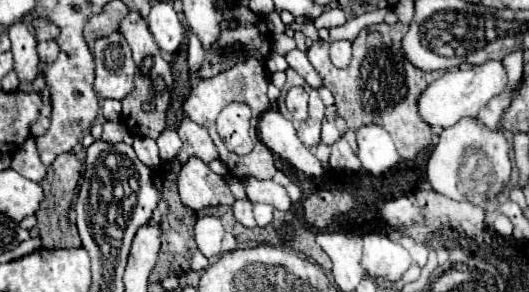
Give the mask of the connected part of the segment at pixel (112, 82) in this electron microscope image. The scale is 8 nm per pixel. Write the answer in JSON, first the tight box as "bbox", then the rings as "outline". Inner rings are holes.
{"bbox":[93,31,135,99],"outline":[[[121,31],[99,37],[93,47],[97,95],[103,99],[123,99],[133,89],[135,63],[131,57],[131,47]]]}

